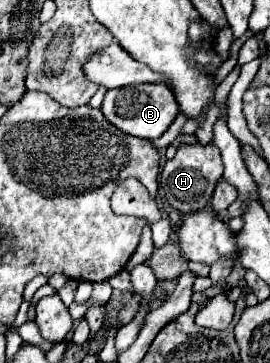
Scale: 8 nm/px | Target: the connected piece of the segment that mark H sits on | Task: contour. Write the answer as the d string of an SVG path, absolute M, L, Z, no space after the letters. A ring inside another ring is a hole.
M182 145L176 151L176 157L166 161L162 173L160 173L160 189L166 197L166 201L178 209L180 213L194 213L198 209L204 209L214 193L214 187L218 179L222 177L222 161L216 145Z

